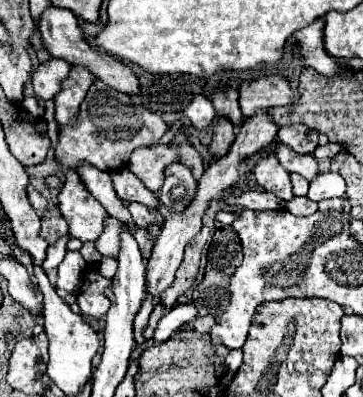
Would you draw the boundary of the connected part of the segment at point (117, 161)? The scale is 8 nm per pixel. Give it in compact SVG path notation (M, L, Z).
M96 79L86 99L80 105L80 117L74 127L62 127L60 139L56 145L58 163L74 169L78 163L88 161L102 171L116 171L126 165L130 153L144 145L154 145L162 139L168 125L156 113L134 105L130 95L122 95L110 89L106 83Z

